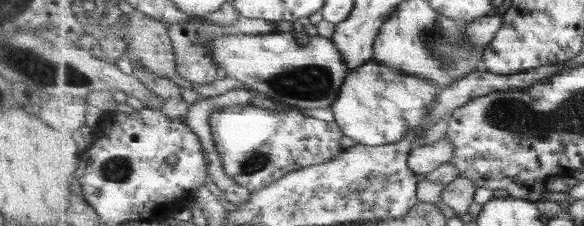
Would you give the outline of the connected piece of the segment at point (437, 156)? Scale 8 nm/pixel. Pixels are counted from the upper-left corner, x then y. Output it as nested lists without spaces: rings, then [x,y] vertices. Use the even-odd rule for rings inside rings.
[[[443,137],[430,145],[415,146],[410,152],[408,165],[415,174],[429,174],[439,166],[449,163],[455,154],[455,145]]]

